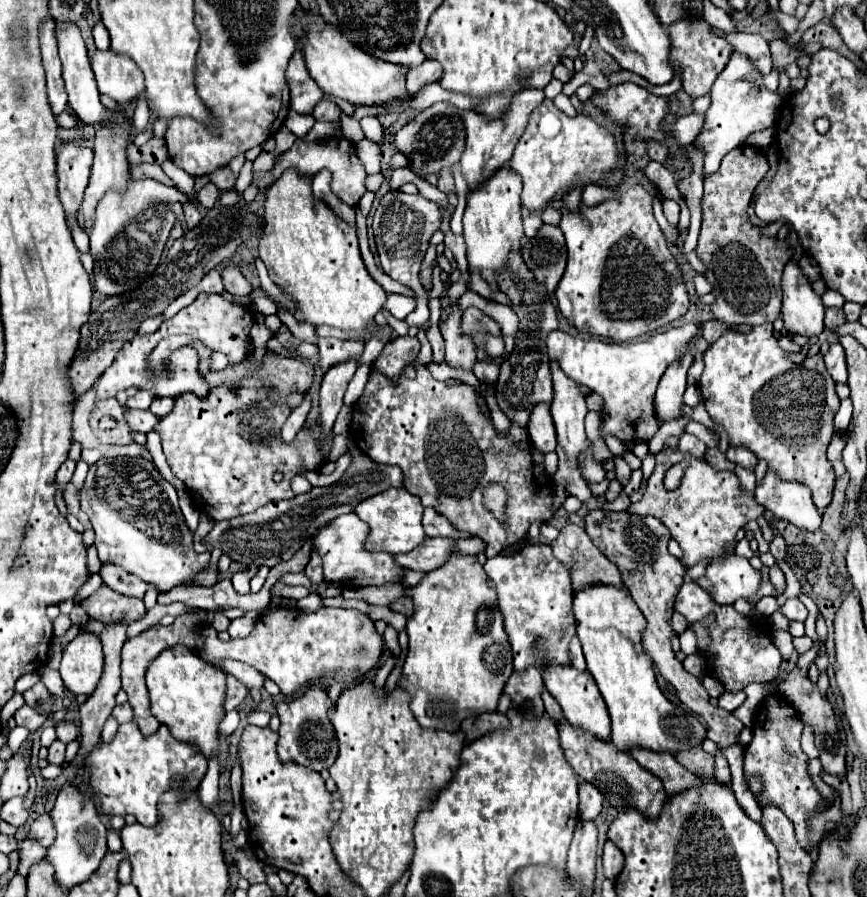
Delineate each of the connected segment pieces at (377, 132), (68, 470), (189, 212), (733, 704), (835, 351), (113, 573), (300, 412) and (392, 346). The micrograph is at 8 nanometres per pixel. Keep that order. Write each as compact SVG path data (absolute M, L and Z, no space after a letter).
M369 115L369 117L363 117L359 123L361 123L361 129L363 129L363 133L365 133L365 137L367 137L369 141L377 141L377 139L383 135L383 127L381 127L381 123L377 121L377 117Z
M67 459L67 461L59 467L59 471L57 471L57 485L59 485L59 487L65 487L65 485L71 481L73 471L75 471L75 461Z
M183 205L183 209L185 209L185 223L187 223L187 229L193 229L195 225L199 225L199 221L203 219L203 215L201 215L195 207L191 207L191 205Z
M725 691L725 693L719 697L719 707L725 709L725 711L733 711L733 709L737 709L745 699L747 699L747 695L745 695L743 691L737 691L737 693Z
M839 343L831 345L823 359L825 359L825 367L827 367L829 375L833 377L833 381L845 385L847 383L847 365L845 365L845 351L843 351L843 347Z
M101 565L101 577L105 581L107 587L111 587L113 591L121 593L121 595L131 595L131 597L143 597L145 593L145 581L141 581L139 577L123 571L123 569L109 569L113 565Z
M305 397L303 403L297 409L291 411L291 415L287 417L287 421L281 429L281 441L283 443L291 443L295 439L295 435L301 431L303 423L305 423L305 417L307 417L309 409L311 409L311 401L309 401L309 397Z
M409 335L395 337L383 347L381 355L373 361L371 369L379 371L381 375L385 373L393 381L397 381L401 377L403 367L415 363L419 351L421 351L421 341L417 337L409 337Z

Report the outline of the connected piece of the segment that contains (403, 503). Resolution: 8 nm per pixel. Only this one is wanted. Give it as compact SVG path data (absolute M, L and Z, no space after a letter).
M387 489L385 493L367 497L355 507L355 515L369 525L369 535L365 541L367 551L387 551L387 553L407 553L413 551L423 539L423 527L421 527L421 513L423 505L417 495L411 495L407 489Z

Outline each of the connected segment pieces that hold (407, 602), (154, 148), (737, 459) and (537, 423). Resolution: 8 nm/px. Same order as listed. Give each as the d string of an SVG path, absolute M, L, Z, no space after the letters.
M401 597L401 601L395 601L395 605L391 605L391 611L399 611L409 619L411 613L413 613L413 599L411 597Z
M153 137L145 145L137 147L129 145L129 165L147 162L161 165L169 158L164 139Z
M729 447L729 451L725 455L729 461L733 461L735 465L741 465L743 469L749 469L749 471L753 471L757 465L757 457L749 449L731 449Z
M539 405L539 409L535 409L535 413L531 413L531 425L527 427L527 433L529 433L533 447L537 451L541 451L543 455L555 451L557 437L555 437L555 427L553 427L547 405Z

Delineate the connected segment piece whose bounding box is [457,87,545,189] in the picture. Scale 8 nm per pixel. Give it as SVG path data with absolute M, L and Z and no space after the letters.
M523 89L523 93L519 93L519 97L515 97L515 101L511 103L511 109L507 111L507 117L503 117L503 121L483 121L483 117L475 117L475 113L471 111L461 111L457 109L463 125L465 125L465 133L467 133L467 143L465 143L465 151L461 155L461 175L467 183L469 189L475 189L479 185L483 185L489 177L493 177L513 155L513 149L527 125L529 115L543 103L545 95L541 93L541 89Z

